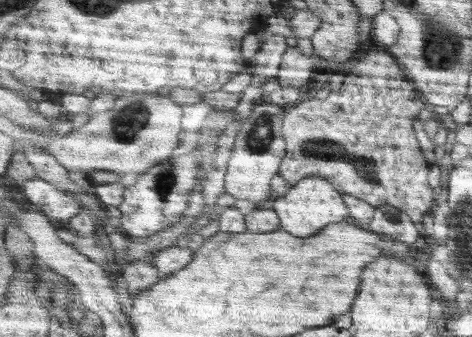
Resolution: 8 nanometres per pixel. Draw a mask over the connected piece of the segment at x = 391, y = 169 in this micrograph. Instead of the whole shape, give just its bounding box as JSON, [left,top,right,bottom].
[280,47,435,223]

